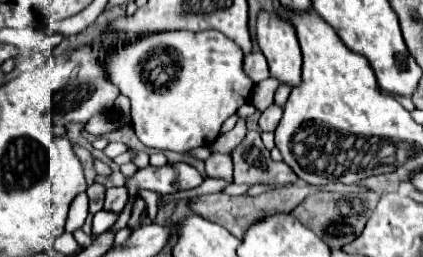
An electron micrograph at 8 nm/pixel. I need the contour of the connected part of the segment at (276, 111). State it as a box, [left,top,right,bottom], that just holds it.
[258,103,282,131]

